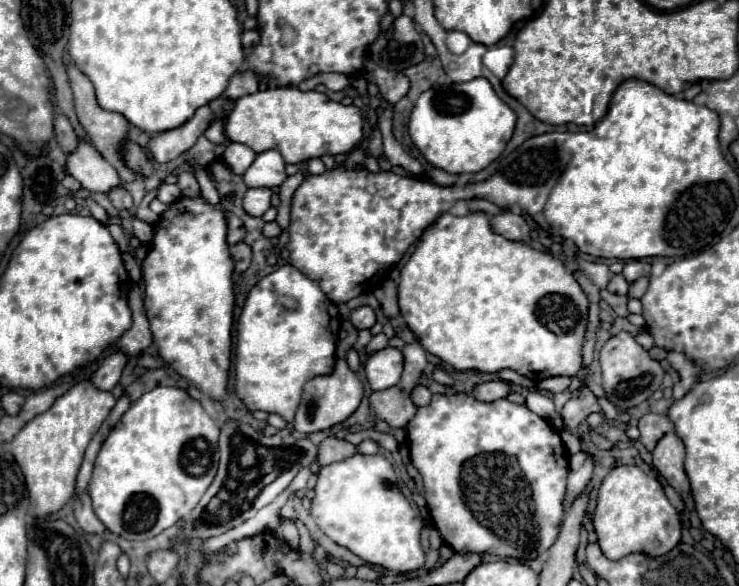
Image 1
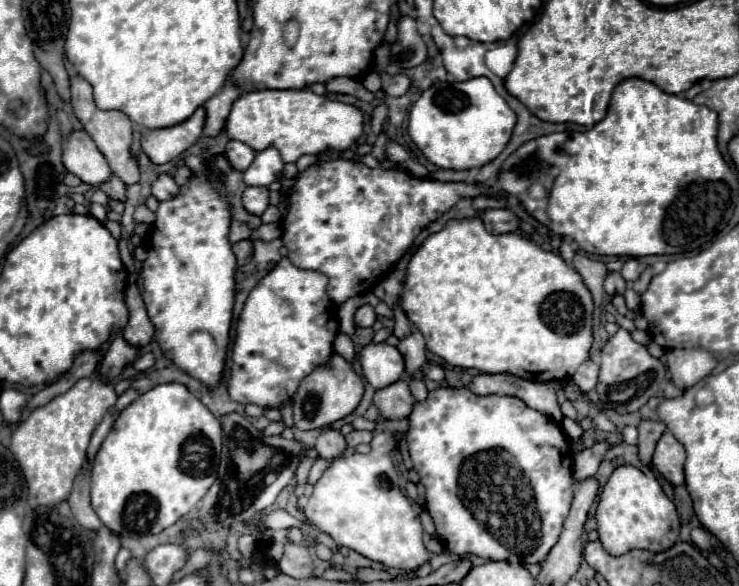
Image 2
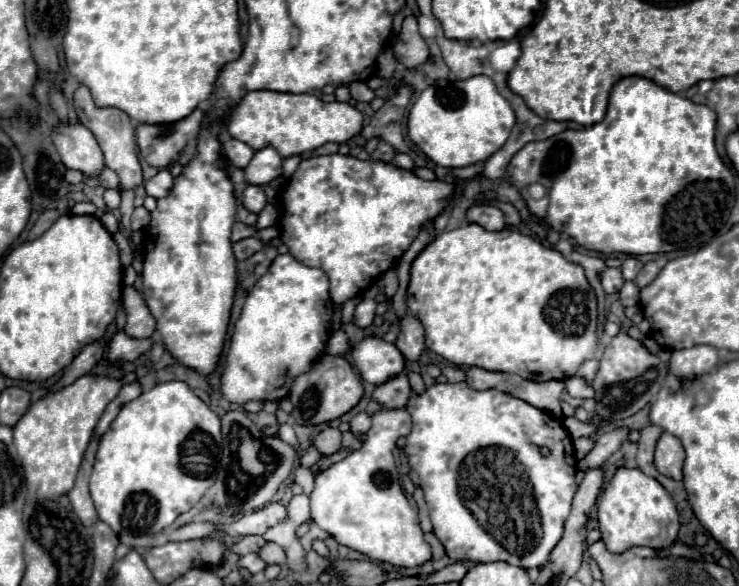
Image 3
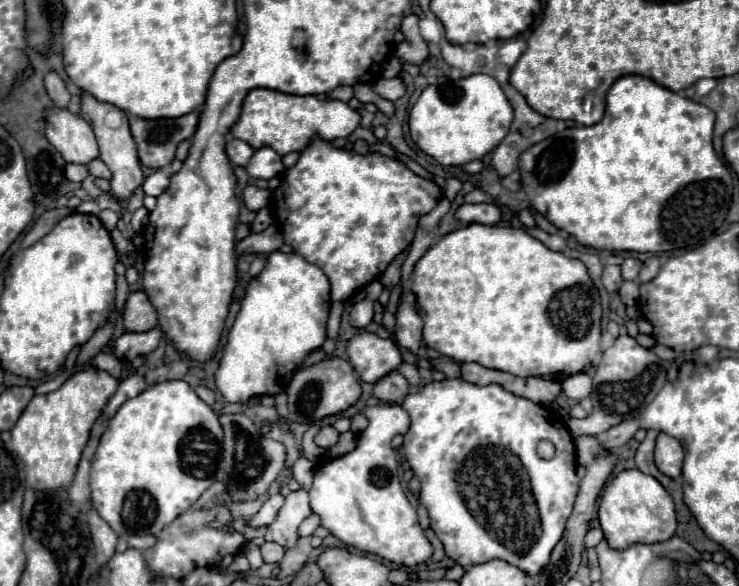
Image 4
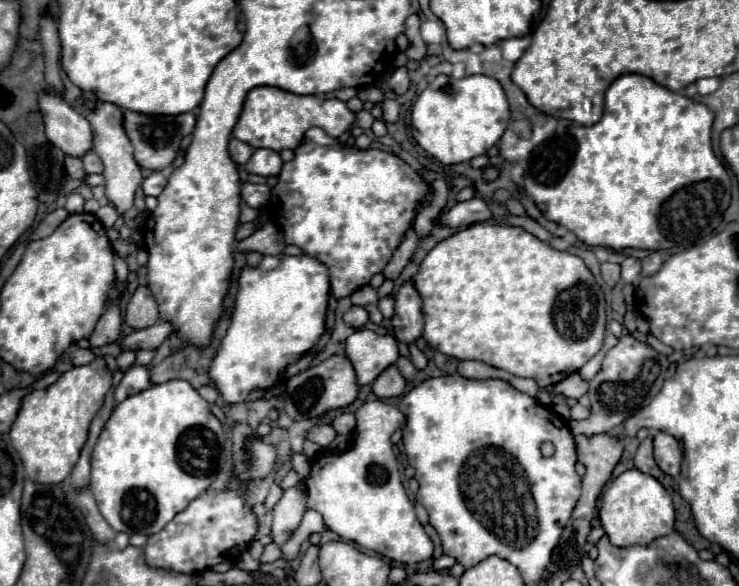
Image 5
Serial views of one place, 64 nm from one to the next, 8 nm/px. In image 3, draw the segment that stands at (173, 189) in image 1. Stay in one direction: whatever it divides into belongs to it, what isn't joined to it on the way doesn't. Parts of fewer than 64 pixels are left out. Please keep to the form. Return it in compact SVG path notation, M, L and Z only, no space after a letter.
M160 170L146 182L146 194L152 198L164 198L172 190L172 184L174 184L172 174L168 170Z

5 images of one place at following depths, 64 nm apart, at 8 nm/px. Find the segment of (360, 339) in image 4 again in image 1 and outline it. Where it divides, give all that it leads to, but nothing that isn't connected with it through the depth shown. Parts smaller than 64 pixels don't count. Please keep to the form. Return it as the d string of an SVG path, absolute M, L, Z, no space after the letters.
M382 348L378 352L372 352L366 362L366 378L372 390L386 390L390 386L396 386L402 376L402 366L404 366L404 356L398 348Z

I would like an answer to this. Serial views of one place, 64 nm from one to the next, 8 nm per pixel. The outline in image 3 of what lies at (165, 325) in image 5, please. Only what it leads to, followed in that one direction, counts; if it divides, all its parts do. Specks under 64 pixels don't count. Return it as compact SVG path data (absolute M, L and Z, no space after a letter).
M118 332L110 346L108 346L108 360L114 364L122 364L122 362L134 362L138 356L146 354L152 348L152 338L144 338L144 340L136 340L124 332Z

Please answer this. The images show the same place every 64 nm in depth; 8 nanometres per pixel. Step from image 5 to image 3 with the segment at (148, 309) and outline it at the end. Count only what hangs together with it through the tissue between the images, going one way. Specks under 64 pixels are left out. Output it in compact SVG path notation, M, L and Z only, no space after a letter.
M126 286L124 294L122 294L122 304L124 304L126 316L128 316L124 332L128 336L134 336L134 338L148 338L148 336L152 336L152 332L156 328L156 320L150 314L142 294L136 288Z

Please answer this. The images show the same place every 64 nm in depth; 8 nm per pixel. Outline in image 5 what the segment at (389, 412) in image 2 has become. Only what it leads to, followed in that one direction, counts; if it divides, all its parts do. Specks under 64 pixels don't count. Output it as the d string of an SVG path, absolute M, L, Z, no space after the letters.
M388 366L374 382L372 382L372 390L378 398L386 400L392 396L400 396L406 388L406 380L400 374L400 370L396 366Z

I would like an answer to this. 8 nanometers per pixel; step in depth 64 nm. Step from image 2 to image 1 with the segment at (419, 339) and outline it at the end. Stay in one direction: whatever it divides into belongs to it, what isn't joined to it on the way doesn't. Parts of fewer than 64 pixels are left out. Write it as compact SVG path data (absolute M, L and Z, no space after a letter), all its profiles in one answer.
M414 342L414 344L406 344L402 348L402 354L404 354L404 374L400 386L406 392L412 392L412 388L418 384L426 368L426 350L420 346L420 342Z

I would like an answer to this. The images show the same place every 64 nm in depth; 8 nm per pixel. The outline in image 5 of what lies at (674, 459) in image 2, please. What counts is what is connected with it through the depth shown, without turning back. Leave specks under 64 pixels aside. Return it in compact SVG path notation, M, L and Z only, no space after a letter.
M666 432L654 434L654 460L660 466L662 472L676 478L680 474L680 462L682 462L682 450L674 436L668 436Z

